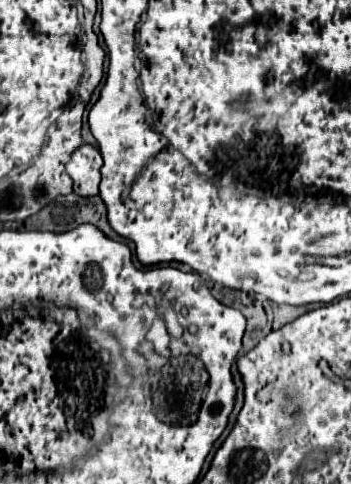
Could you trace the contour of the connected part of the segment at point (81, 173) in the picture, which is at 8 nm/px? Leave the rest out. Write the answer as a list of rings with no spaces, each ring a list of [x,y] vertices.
[[[82,143],[76,153],[72,153],[70,161],[66,163],[66,173],[74,181],[74,193],[82,197],[90,197],[98,193],[100,183],[100,167],[102,155],[96,145]]]

